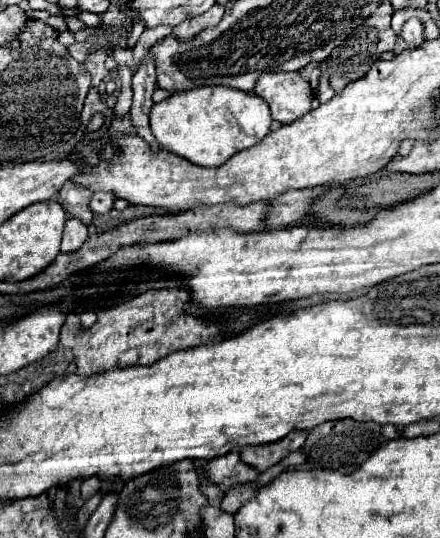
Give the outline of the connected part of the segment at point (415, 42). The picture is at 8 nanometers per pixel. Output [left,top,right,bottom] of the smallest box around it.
[400,18,424,48]

